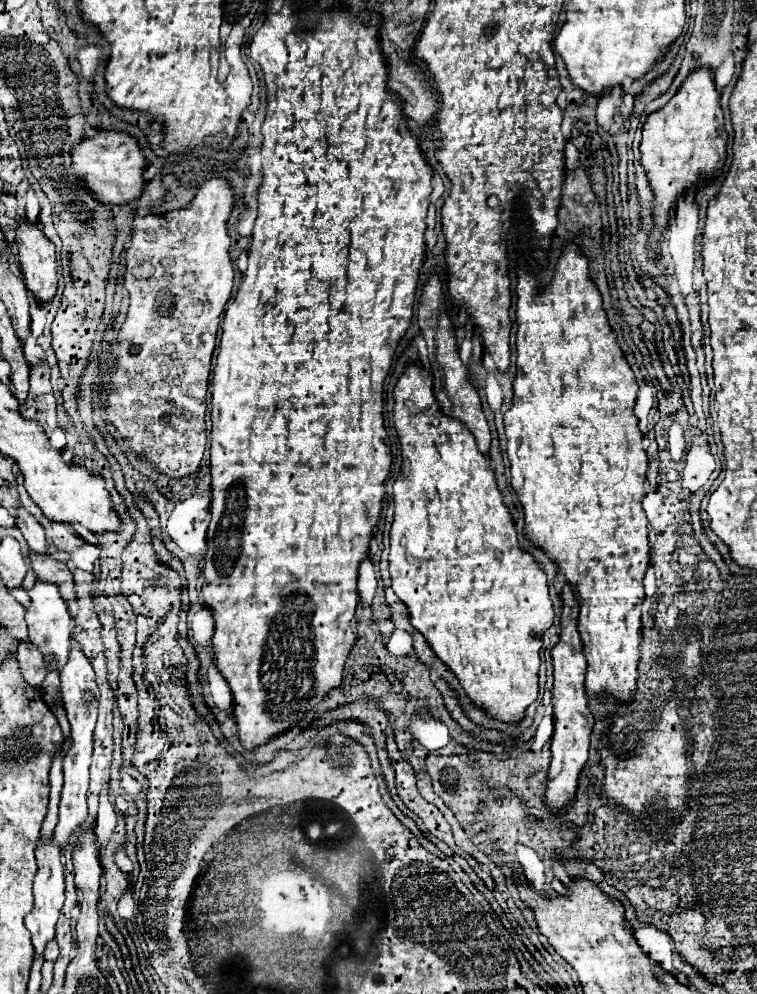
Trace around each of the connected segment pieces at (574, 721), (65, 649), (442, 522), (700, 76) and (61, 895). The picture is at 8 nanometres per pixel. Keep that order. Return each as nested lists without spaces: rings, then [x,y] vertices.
[[[569,584],[563,586],[561,592],[563,608],[561,608],[561,634],[559,642],[551,650],[553,666],[555,666],[555,684],[553,684],[553,718],[555,718],[555,732],[551,742],[551,766],[549,766],[549,784],[545,792],[547,806],[557,810],[563,808],[569,800],[573,800],[573,792],[577,788],[577,778],[587,762],[589,752],[589,738],[595,724],[595,718],[587,704],[585,694],[585,670],[587,660],[583,652],[583,642],[577,632],[577,618],[579,618],[579,604],[575,600],[575,592]]]
[[[37,580],[35,588],[29,590],[29,598],[31,598],[31,608],[27,610],[25,618],[27,618],[27,626],[29,626],[29,640],[33,644],[39,646],[39,650],[45,656],[45,666],[47,664],[47,656],[53,654],[57,658],[57,668],[61,668],[67,658],[69,658],[69,636],[71,636],[71,614],[67,610],[67,604],[61,600],[59,590],[55,584],[47,584]]]
[[[409,362],[405,366],[403,376],[399,378],[397,386],[395,386],[395,408],[393,408],[393,422],[395,422],[395,430],[399,434],[399,442],[401,442],[401,474],[393,484],[393,502],[395,502],[395,516],[393,516],[393,526],[389,532],[391,538],[391,552],[389,552],[389,572],[391,572],[391,580],[393,580],[393,590],[399,596],[399,600],[409,608],[411,614],[411,624],[427,638],[427,642],[431,644],[431,648],[435,650],[435,654],[455,672],[455,676],[459,678],[461,686],[465,688],[467,696],[483,706],[487,710],[489,716],[497,716],[503,722],[519,722],[525,714],[525,708],[529,704],[533,704],[537,700],[537,672],[539,672],[539,650],[541,650],[541,636],[543,632],[553,624],[555,612],[553,612],[553,604],[549,598],[549,586],[547,586],[547,574],[541,568],[541,564],[519,546],[517,540],[517,528],[515,522],[503,502],[503,494],[497,486],[497,478],[491,466],[491,458],[483,452],[479,452],[475,436],[469,432],[469,428],[465,428],[465,424],[461,424],[461,420],[447,416],[441,406],[439,400],[435,396],[435,388],[433,388],[433,374],[423,368],[421,362]]]
[[[695,68],[681,84],[677,94],[657,112],[649,114],[643,124],[641,162],[645,166],[649,184],[655,192],[655,230],[651,240],[661,238],[661,230],[669,222],[669,212],[677,198],[691,186],[701,186],[701,180],[709,178],[725,162],[727,132],[723,128],[721,94],[717,92],[713,72],[709,68]]]
[[[51,840],[47,844],[37,842],[35,856],[37,856],[37,864],[39,864],[39,870],[37,870],[37,876],[35,876],[35,882],[33,882],[35,908],[25,916],[25,926],[27,926],[27,930],[31,932],[31,938],[33,938],[35,958],[39,958],[45,952],[47,942],[55,938],[55,922],[59,918],[59,912],[61,912],[61,906],[63,906],[63,900],[65,900],[65,878],[63,878],[61,850],[59,850],[55,840]]]

